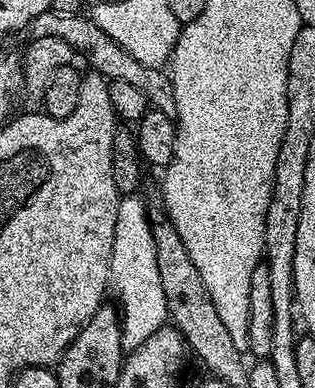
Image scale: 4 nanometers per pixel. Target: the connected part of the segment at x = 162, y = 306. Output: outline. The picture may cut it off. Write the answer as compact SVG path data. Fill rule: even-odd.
M135 194L122 197L117 206L117 226L113 230L110 287L121 309L123 321L123 347L130 350L141 346L158 328L168 323L165 293L157 270L157 247L151 233L152 221L147 218L147 208Z

